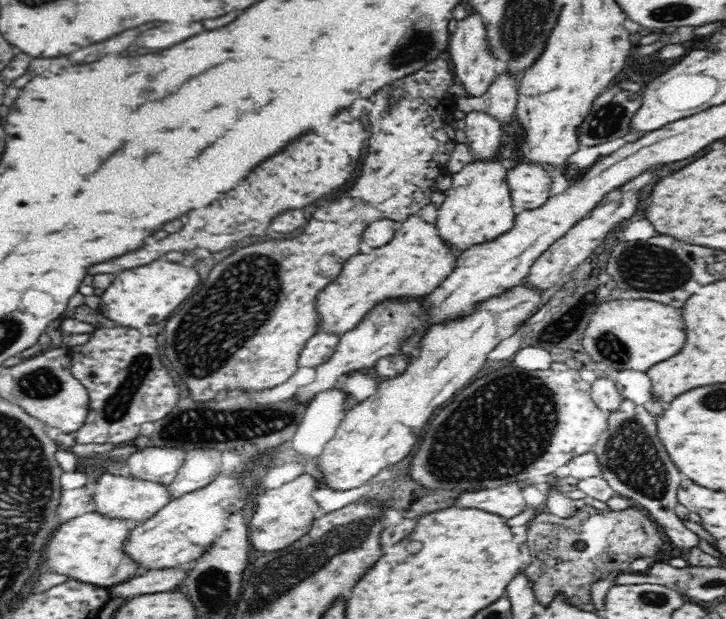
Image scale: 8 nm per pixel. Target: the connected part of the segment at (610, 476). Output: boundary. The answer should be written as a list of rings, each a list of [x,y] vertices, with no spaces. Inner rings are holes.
[[[624,398],[618,409],[608,414],[610,418],[606,434],[597,440],[593,449],[602,469],[601,476],[616,495],[630,498],[642,506],[644,512],[658,526],[662,526],[672,549],[688,551],[698,546],[698,535],[686,529],[674,511],[678,504],[678,488],[683,481],[682,471],[672,461],[658,436],[657,417],[652,416],[642,404],[636,404],[628,398]]]

